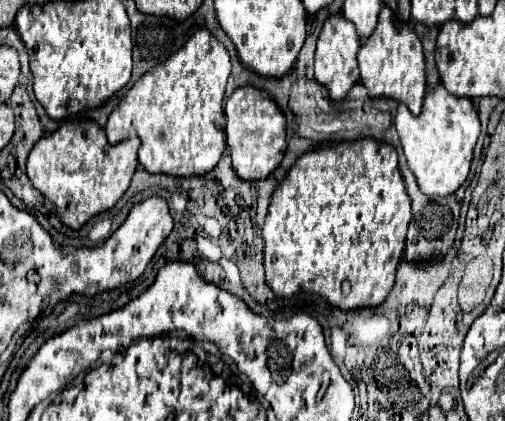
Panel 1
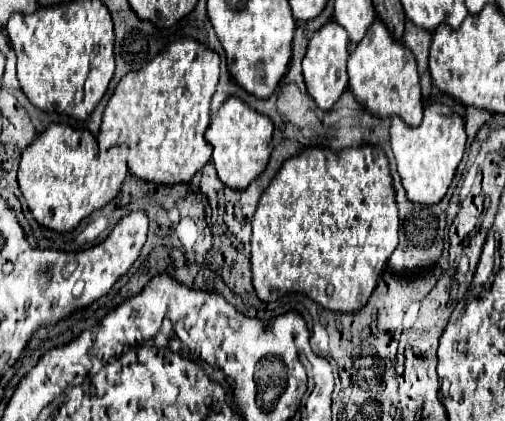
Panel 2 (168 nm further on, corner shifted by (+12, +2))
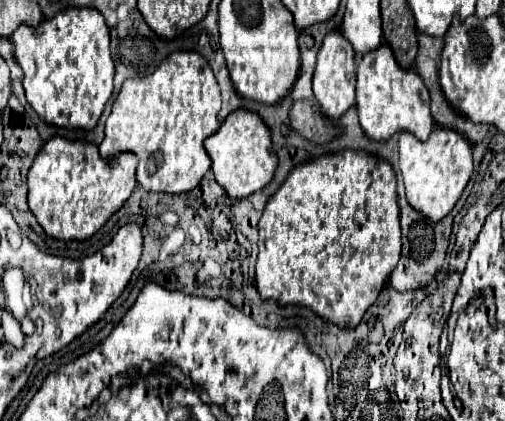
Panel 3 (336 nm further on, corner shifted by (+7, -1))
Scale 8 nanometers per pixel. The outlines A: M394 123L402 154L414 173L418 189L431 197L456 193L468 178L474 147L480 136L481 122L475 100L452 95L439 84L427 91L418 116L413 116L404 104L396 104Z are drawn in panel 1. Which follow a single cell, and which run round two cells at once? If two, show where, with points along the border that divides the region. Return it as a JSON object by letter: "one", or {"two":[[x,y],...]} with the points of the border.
{"A":"one"}

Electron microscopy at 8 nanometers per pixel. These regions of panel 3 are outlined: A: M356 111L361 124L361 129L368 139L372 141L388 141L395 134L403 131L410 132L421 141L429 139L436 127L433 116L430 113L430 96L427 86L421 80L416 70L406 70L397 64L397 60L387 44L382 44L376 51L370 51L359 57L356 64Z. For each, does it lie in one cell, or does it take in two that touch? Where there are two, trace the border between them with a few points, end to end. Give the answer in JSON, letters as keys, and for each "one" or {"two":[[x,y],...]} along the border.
{"A":"one"}

